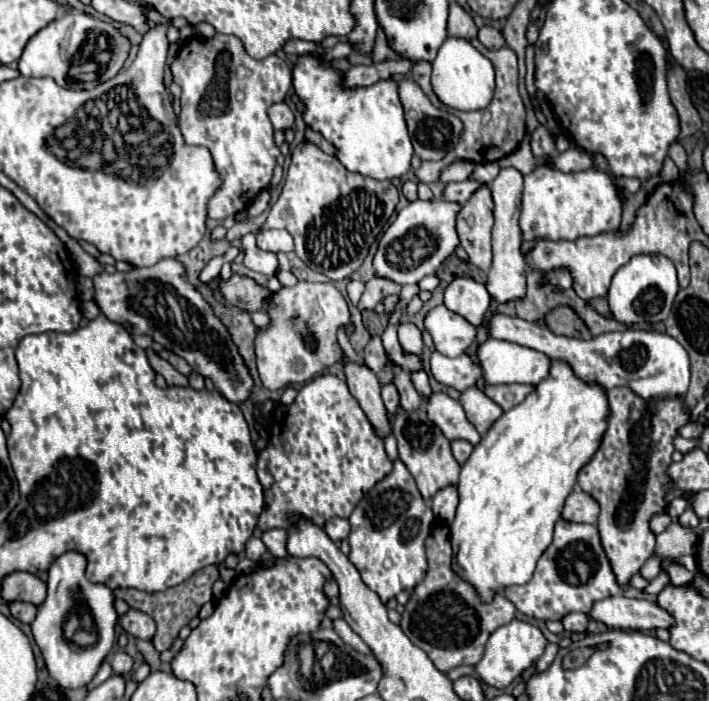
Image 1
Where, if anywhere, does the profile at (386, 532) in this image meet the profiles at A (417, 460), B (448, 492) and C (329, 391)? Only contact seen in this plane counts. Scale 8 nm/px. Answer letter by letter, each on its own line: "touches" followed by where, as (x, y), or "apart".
A: touches (413, 480)
B: touches (431, 510)
C: touches (371, 488)

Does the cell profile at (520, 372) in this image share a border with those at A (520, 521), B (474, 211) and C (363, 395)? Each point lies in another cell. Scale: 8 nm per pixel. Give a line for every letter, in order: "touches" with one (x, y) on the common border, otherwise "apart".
A: touches (547, 375)
B: apart
C: apart

